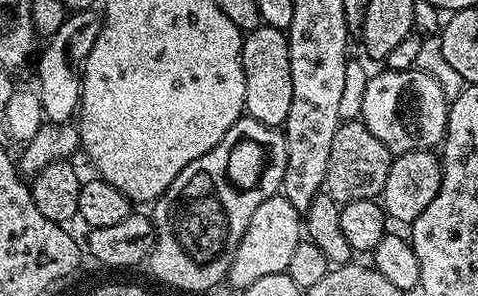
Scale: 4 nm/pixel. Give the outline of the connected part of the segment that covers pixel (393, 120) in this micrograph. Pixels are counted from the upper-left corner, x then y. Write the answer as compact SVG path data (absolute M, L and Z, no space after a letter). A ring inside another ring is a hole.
M381 70L363 88L363 113L361 119L365 126L373 130L387 144L393 154L421 150L428 146L442 145L445 135L445 97L441 86L429 74L418 70Z

